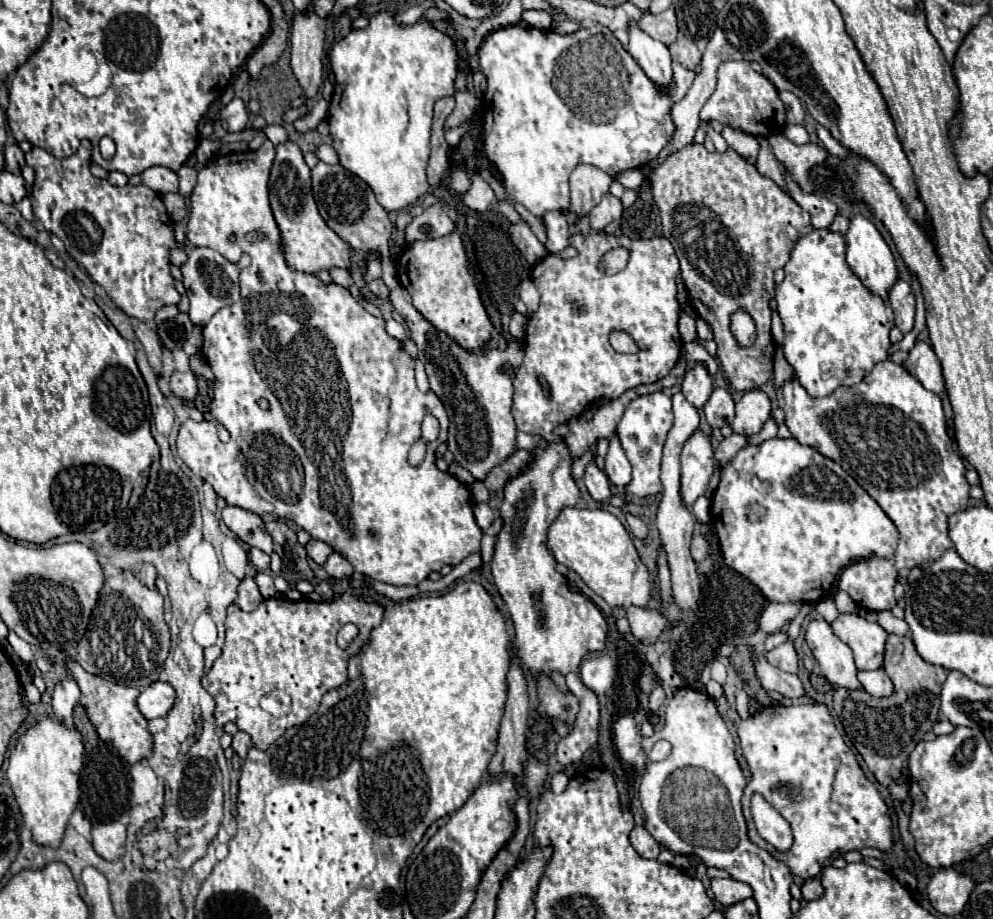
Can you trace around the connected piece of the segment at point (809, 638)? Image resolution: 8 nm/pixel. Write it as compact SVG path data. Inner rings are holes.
M810 621L806 629L806 643L812 649L822 675L834 685L844 689L864 689L858 681L852 649L834 637L832 627L826 621Z

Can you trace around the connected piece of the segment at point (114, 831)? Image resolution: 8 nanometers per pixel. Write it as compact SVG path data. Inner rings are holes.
M120 821L108 825L92 825L94 851L106 861L116 861L126 853L126 827Z

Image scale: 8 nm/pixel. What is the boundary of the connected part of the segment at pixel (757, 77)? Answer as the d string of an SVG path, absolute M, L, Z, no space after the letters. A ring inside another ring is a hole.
M724 61L718 67L718 85L700 111L700 117L712 117L722 125L744 131L754 137L776 135L786 127L786 109L774 83L752 69L748 61Z

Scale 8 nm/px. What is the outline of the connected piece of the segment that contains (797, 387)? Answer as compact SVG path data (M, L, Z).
M890 359L878 363L856 387L838 387L828 397L810 397L798 379L790 379L776 389L778 407L786 413L786 425L796 441L818 449L822 455L834 459L852 475L862 489L884 509L900 533L900 543L896 555L886 561L880 557L870 557L850 563L838 581L838 589L846 591L860 607L870 611L884 611L896 605L894 583L898 571L904 567L924 565L942 557L946 549L952 549L948 537L948 517L968 509L970 505L970 485L966 481L966 465L960 455L954 453L950 437L946 433L946 417L942 409L942 399L936 393L930 393L922 383L910 375L902 365L892 363Z

